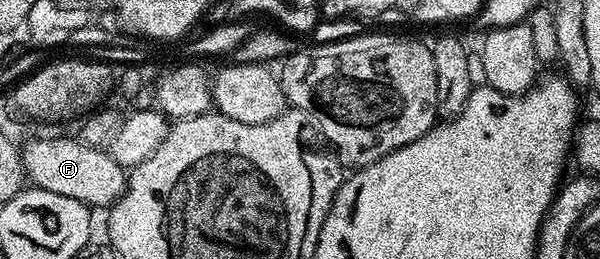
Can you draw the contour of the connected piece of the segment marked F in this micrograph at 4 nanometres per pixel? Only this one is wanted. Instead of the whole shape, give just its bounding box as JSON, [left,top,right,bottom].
[23,137,126,210]

